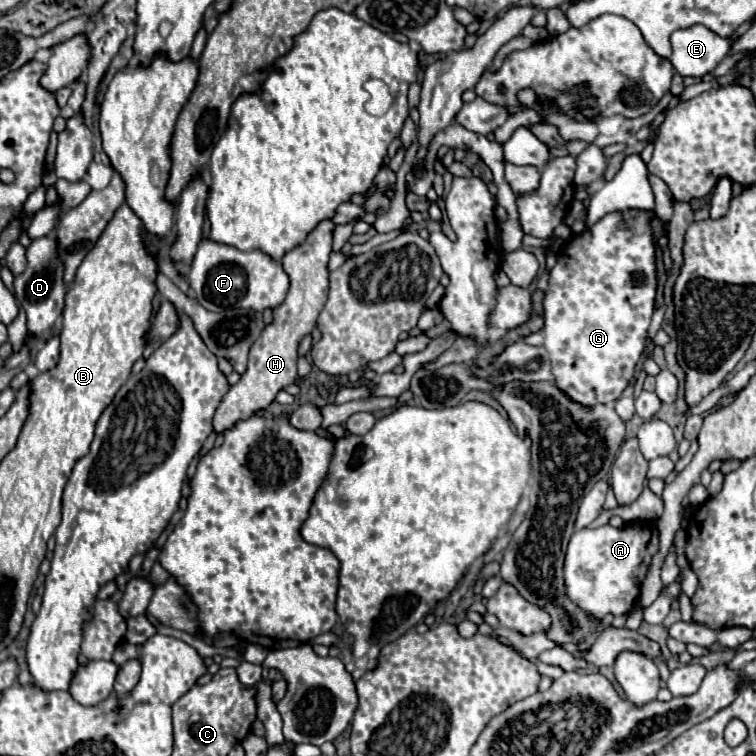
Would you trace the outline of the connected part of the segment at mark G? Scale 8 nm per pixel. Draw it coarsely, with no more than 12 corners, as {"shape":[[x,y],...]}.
{"shape":[[610,213],[544,297],[556,385],[622,395],[656,297],[652,217]]}

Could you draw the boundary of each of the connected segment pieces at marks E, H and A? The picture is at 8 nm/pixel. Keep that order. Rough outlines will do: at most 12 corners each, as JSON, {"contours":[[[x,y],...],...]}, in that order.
{"contours":[[[704,25],[678,29],[670,63],[702,77],[728,55],[732,39]],[[334,223],[282,257],[284,303],[214,415],[216,433],[294,383],[298,343],[328,299]],[[658,529],[576,531],[568,595],[598,619],[638,597]]]}

